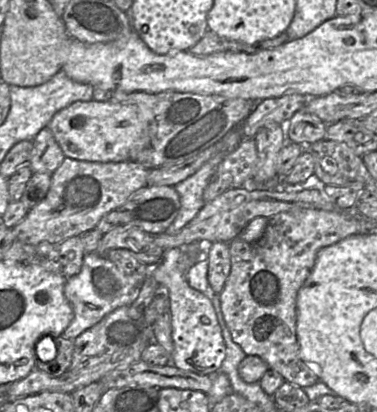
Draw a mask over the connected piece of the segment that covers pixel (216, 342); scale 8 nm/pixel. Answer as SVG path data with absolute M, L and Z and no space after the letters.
M180 247L169 249L165 251L162 260L151 267L151 275L160 286L167 289L169 295L171 335L174 344L171 364L180 370L214 376L219 372L226 354L222 330L210 293L193 289L187 282L186 272L179 269L178 263L182 252Z

